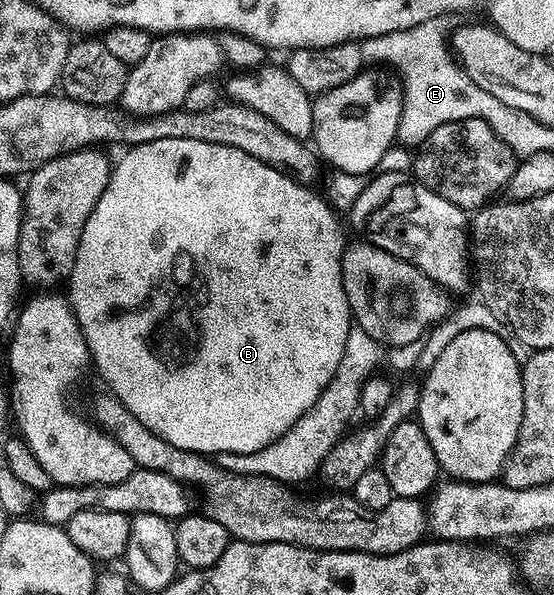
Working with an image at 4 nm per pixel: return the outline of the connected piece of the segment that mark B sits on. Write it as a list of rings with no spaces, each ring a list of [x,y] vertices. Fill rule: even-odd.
[[[168,137],[166,141],[149,141],[145,145],[128,147],[122,153],[119,160],[114,160],[105,193],[101,193],[97,205],[93,205],[93,213],[89,213],[85,221],[85,229],[81,229],[77,261],[66,284],[68,287],[65,287],[91,351],[94,370],[99,370],[100,377],[111,386],[110,394],[119,399],[145,429],[157,433],[157,437],[169,441],[169,445],[177,445],[177,449],[204,457],[221,453],[249,454],[265,449],[285,434],[315,404],[317,397],[321,397],[325,385],[329,385],[337,373],[337,365],[341,365],[345,341],[349,341],[349,333],[353,330],[341,273],[345,246],[339,242],[339,234],[333,233],[333,217],[337,211],[318,190],[312,189],[311,199],[303,199],[299,211],[295,211],[295,219],[291,219],[291,199],[287,199],[287,207],[283,207],[283,195],[291,195],[291,191],[279,191],[279,179],[288,183],[291,176],[229,145]],[[291,223],[295,223],[295,239],[299,239],[299,243],[295,243],[295,247],[299,247],[295,259],[291,259]],[[295,267],[303,267],[303,279],[299,279]]]

